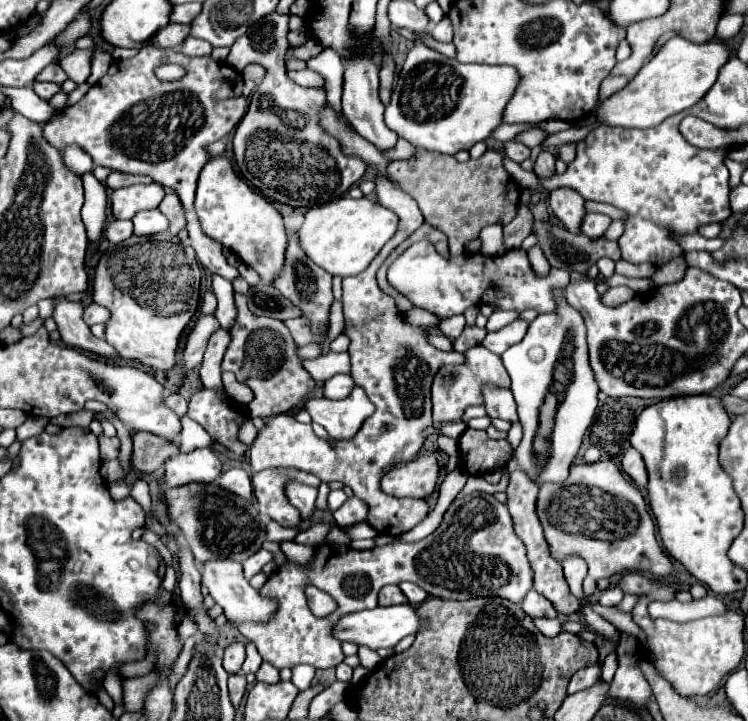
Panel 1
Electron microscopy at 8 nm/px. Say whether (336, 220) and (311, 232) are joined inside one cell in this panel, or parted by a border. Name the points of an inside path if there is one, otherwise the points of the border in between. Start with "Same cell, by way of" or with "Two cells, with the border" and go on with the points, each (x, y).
Same cell, by way of (323, 227)

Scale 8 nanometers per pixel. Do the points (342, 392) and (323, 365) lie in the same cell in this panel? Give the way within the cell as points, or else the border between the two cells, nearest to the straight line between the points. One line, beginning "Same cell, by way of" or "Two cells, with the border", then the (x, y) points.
Two cells, with the border (324, 383), (326, 383), (330, 378), (332, 378), (332, 376), (335, 376), (336, 374), (351, 373)

